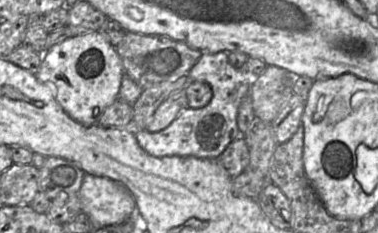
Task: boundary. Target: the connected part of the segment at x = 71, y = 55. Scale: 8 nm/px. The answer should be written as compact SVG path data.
M99 31L73 36L42 55L36 78L51 86L62 110L85 127L97 125L104 111L119 99L124 66L116 48Z

